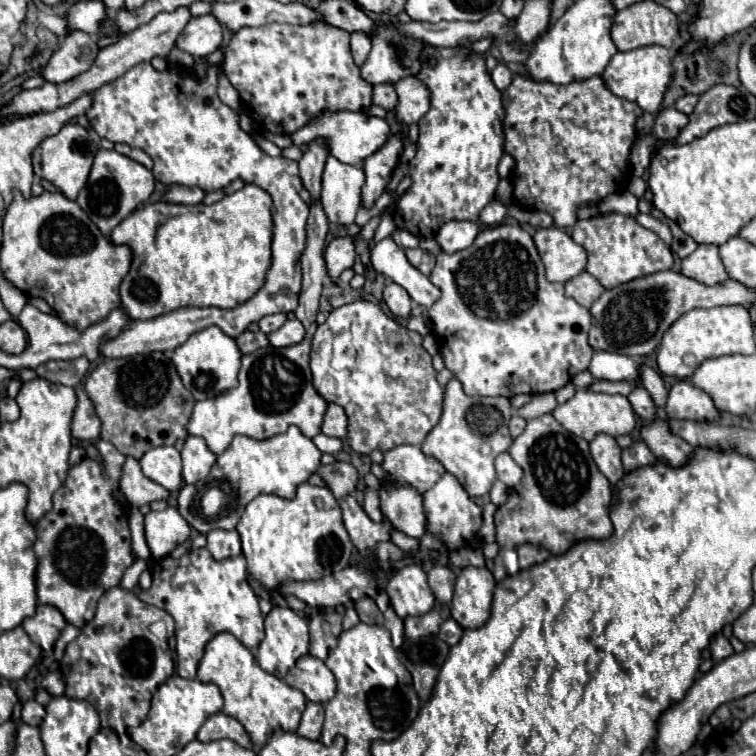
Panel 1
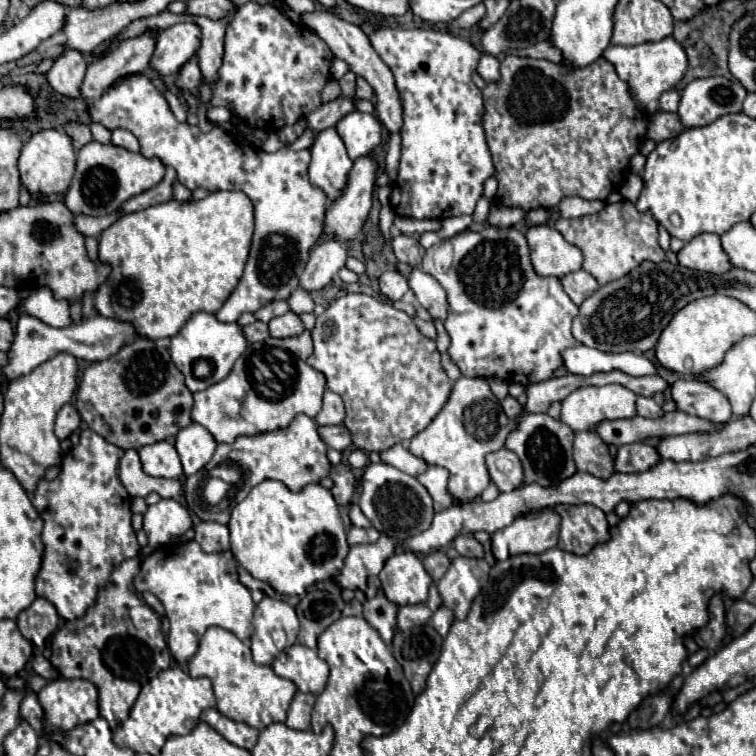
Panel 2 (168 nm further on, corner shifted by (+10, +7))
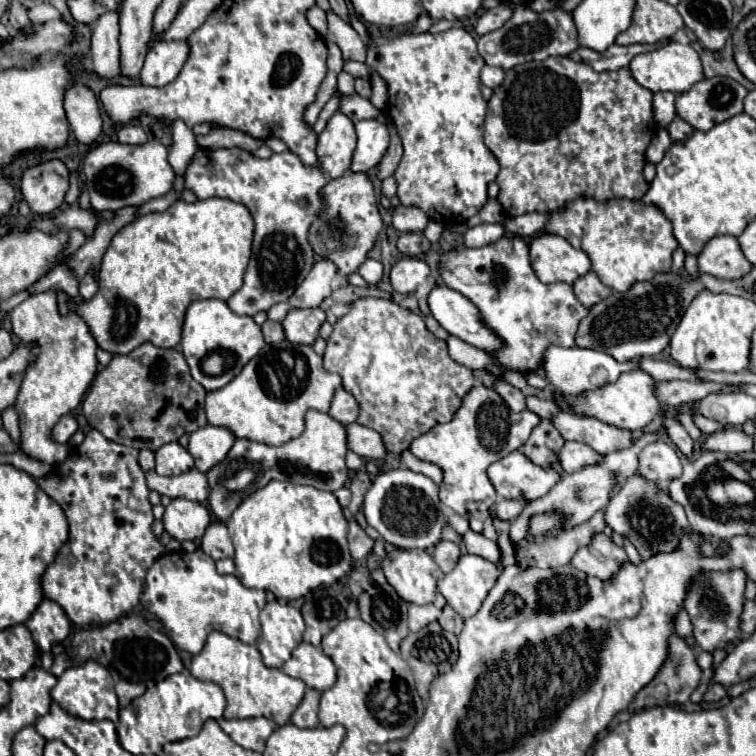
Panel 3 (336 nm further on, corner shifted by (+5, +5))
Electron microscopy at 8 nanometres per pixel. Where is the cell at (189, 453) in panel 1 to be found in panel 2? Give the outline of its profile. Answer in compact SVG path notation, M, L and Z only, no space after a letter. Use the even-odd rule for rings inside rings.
M192 423L190 427L180 429L180 433L176 435L176 451L182 459L184 475L188 477L200 471L212 459L216 445L218 443L214 441L212 433L208 433L208 429L204 429L202 425Z

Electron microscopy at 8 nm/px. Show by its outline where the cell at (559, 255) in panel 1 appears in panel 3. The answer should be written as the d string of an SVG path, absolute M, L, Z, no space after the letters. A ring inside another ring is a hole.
M541 233L531 241L531 267L543 283L573 283L591 269L585 251L575 249L559 235Z

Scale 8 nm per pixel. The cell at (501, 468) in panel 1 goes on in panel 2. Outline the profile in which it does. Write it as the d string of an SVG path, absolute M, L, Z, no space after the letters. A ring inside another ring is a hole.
M508 449L494 451L486 455L486 467L490 473L490 479L496 483L500 491L512 491L524 481L524 469L516 453Z

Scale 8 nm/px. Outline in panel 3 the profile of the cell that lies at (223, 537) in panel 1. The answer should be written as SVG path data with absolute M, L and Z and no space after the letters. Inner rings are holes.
M221 521L211 523L201 539L201 549L215 561L233 557L233 541L231 541L227 525Z

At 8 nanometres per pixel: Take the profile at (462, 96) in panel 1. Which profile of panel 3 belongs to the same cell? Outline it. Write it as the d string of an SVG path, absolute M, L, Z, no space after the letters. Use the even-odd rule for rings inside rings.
M447 29L443 33L417 35L369 35L365 63L377 71L389 87L387 117L397 125L403 141L403 157L395 171L397 197L405 207L419 207L429 219L439 223L465 223L487 201L487 185L497 179L499 163L483 141L483 119L487 101L481 95L481 67L485 61L477 51L475 39L465 29Z

